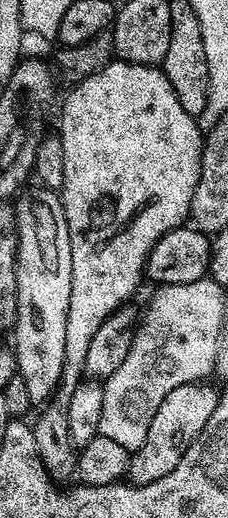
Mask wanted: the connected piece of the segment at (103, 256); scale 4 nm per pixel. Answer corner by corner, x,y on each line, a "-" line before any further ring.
114,59
104,65
95,75
83,79
77,85
68,90
69,98
61,109
61,130
59,136
63,143
63,187
59,190
61,206
67,219
67,231
71,239
71,303
67,307
67,348
63,354
63,375
57,384
57,390
49,398
47,404
40,410
37,421
32,422
35,435
35,447
39,451
39,459
43,467
48,471
54,482
61,483
64,477
72,478
77,471
78,446
71,439
71,431
67,427
67,407
71,403
71,395
75,395
77,386
83,380
85,364
87,363
87,346
95,331
99,331
103,319
107,319
116,309
121,308
130,300
129,296
137,289
137,284
143,281
145,261
149,258
150,251
163,234
172,229
180,229
186,224
189,217
191,199
195,195
195,187
199,183
199,171
201,170
201,146
203,144
203,129
198,118
187,115
179,103
179,95
171,87
171,83
165,77
160,68
151,65
132,65
129,61

